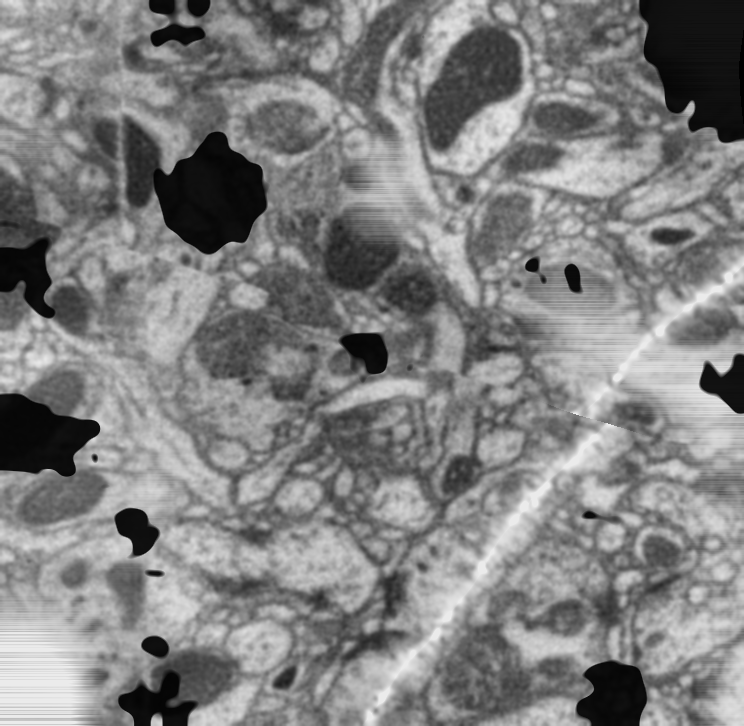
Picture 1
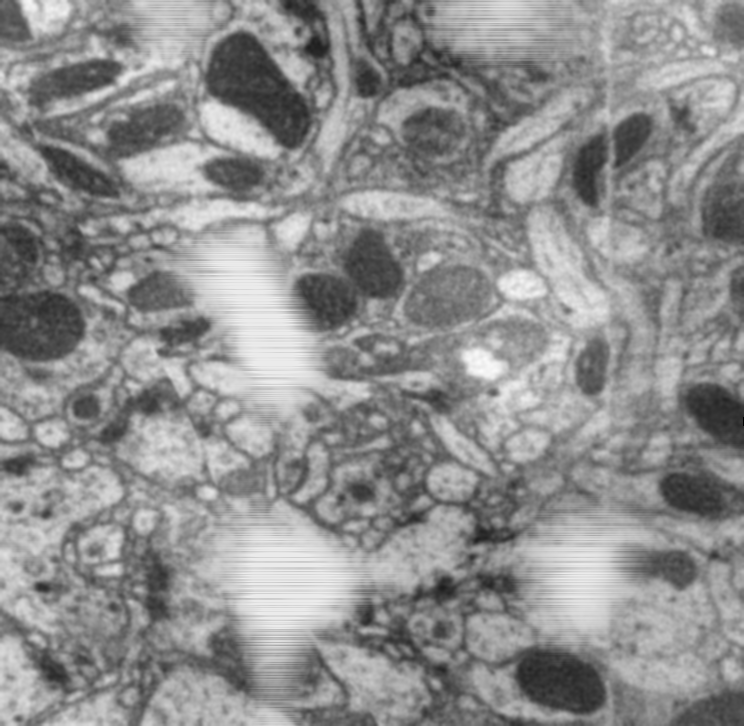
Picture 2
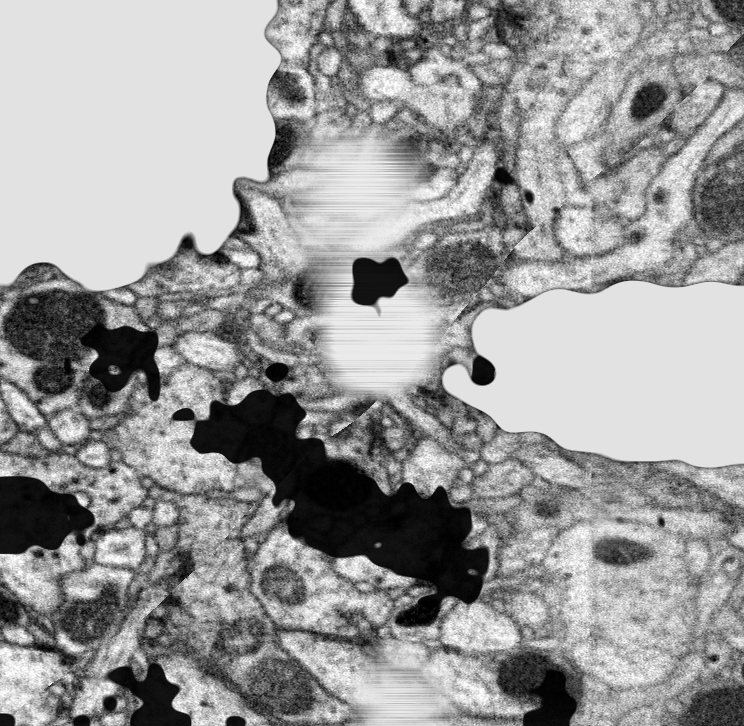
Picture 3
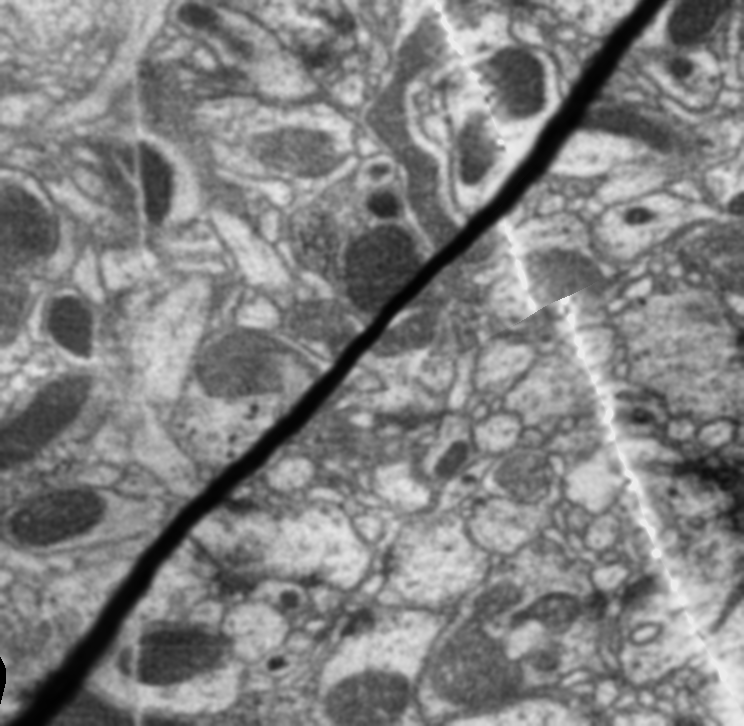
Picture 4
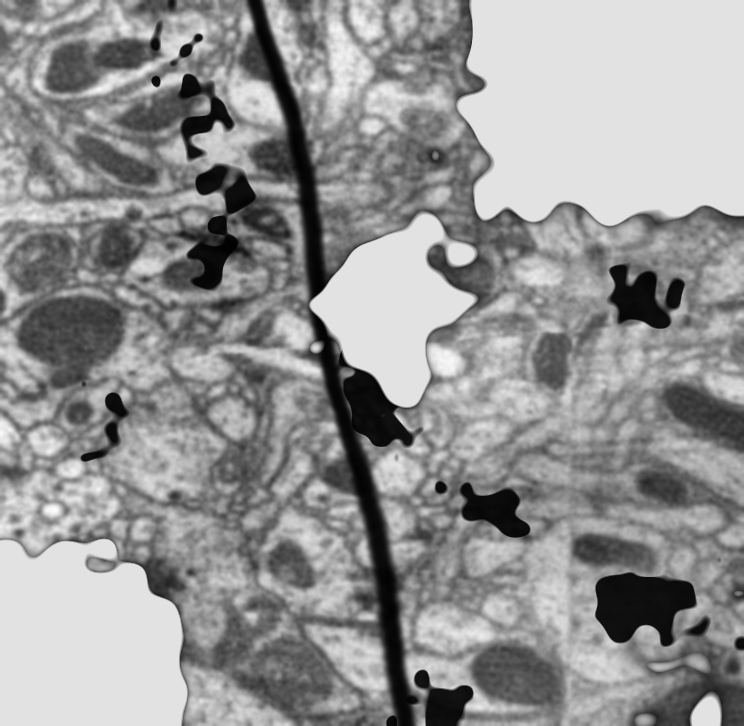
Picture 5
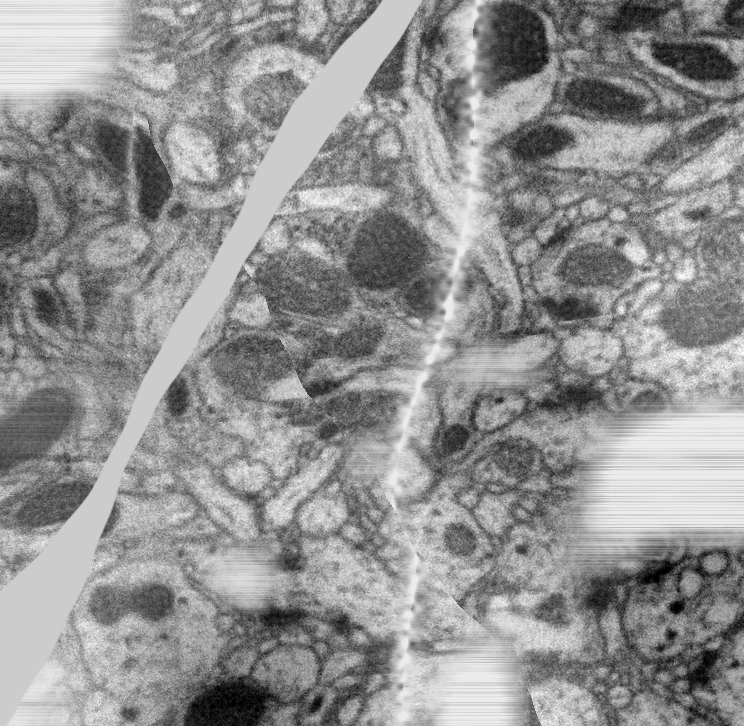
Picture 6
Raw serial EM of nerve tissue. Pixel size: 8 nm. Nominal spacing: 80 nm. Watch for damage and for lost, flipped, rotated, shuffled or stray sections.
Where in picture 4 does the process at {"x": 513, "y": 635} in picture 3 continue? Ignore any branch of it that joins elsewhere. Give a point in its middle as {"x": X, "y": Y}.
{"x": 255, "y": 628}

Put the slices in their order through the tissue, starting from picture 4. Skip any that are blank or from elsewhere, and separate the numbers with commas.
4, 1, 6, 2, 5, 3

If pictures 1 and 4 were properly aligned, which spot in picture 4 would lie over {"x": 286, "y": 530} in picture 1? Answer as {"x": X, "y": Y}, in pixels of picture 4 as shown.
{"x": 280, "y": 503}

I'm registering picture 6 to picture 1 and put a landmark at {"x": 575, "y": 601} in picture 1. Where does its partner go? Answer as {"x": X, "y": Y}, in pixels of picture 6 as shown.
{"x": 565, "y": 590}

